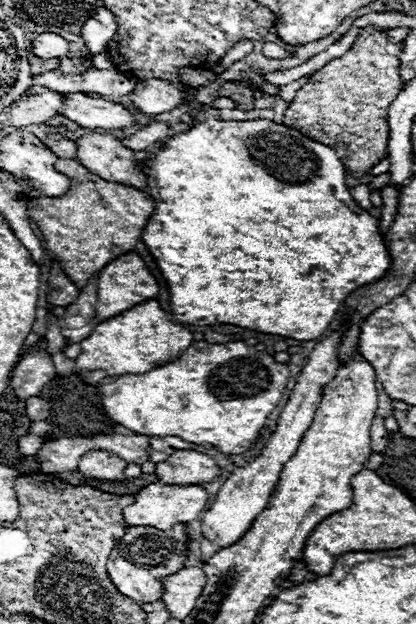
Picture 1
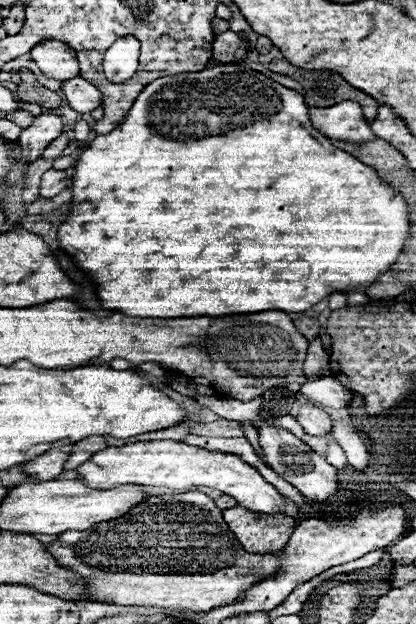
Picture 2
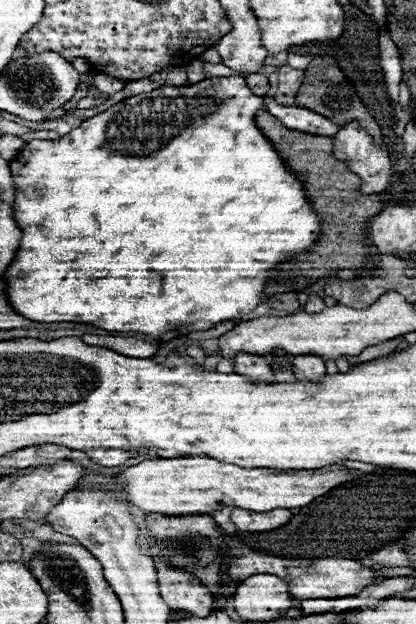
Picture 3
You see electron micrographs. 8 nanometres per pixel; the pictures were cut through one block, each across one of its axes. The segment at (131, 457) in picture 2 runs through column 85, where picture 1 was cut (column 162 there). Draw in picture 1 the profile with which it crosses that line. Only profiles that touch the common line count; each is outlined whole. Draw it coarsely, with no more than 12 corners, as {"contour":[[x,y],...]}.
{"contour":[[194,450],[156,464],[164,484],[206,484],[220,466]]}

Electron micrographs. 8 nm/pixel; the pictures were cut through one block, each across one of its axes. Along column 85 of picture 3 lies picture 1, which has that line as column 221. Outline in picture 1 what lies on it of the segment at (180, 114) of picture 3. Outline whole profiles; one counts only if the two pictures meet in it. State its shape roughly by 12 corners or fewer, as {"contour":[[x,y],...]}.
{"contour":[[204,120],[144,164],[172,314],[316,340],[390,270],[332,148]]}

